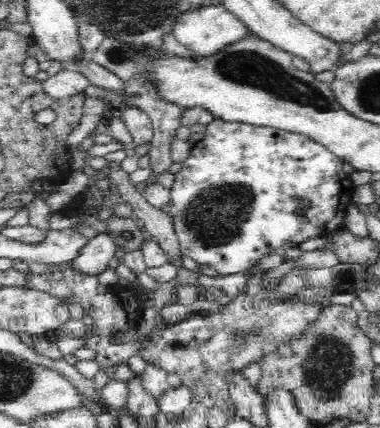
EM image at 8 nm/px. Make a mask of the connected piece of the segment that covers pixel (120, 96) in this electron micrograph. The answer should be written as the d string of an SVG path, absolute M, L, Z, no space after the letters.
M145 69L141 71L141 74L133 74L131 78L123 81L123 86L121 86L118 91L106 90L99 86L90 85L86 89L85 94L86 96L97 97L104 100L106 103L113 102L113 104L119 104L119 106L125 104L125 106L128 107L140 108L150 116L154 135L149 142L151 149L148 154L151 169L153 170L150 178L139 185L139 191L142 193L149 181L157 181L157 176L167 171L173 164L173 160L171 159L171 143L176 139L175 135L177 129L182 126L181 118L185 108L179 105L179 103L168 102L160 95L156 72L153 71L153 69Z

